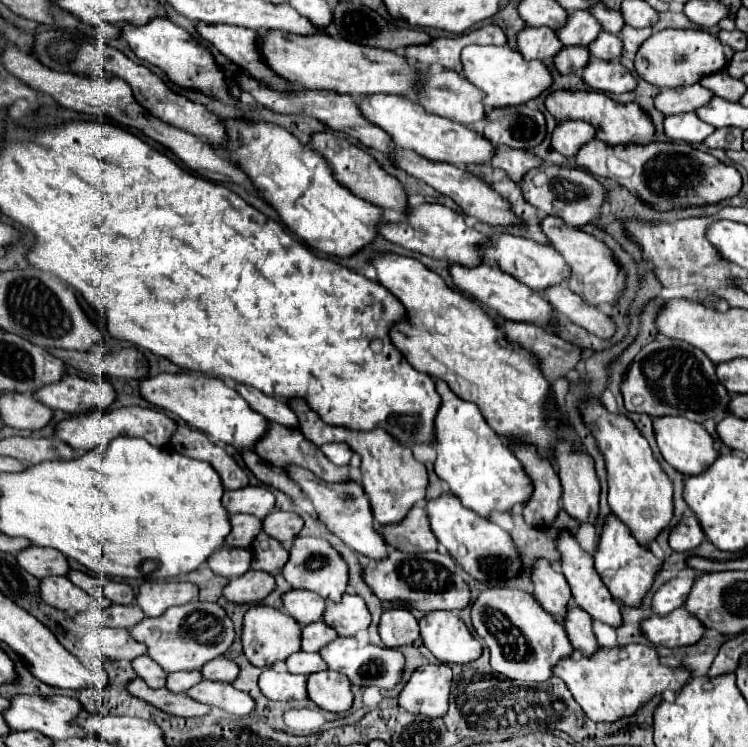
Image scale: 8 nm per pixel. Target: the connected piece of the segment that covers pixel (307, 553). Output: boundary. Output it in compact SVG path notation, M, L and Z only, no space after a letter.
M295 538L291 548L289 548L289 560L283 566L283 578L293 586L293 588L307 588L317 592L321 598L329 600L339 600L341 594L347 588L347 566L339 558L339 554L331 548L327 540L321 538Z

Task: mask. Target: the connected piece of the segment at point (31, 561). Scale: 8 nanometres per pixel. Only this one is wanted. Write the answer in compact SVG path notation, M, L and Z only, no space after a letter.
M29 546L21 550L17 556L17 564L33 574L35 578L45 578L45 576L65 576L69 572L67 558L55 550L55 548L39 548L39 546Z

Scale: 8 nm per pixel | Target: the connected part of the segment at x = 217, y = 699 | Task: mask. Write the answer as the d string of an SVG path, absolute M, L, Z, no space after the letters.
M201 680L199 684L191 686L185 694L195 698L197 702L217 706L235 716L245 716L255 708L255 702L249 694L235 690L231 684L225 684L225 682Z

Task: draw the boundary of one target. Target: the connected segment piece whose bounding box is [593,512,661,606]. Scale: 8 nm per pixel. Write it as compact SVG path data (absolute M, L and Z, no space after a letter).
M611 512L605 516L601 526L601 536L595 548L595 570L601 576L603 584L609 588L609 592L623 604L637 606L643 598L643 594L649 590L653 576L661 568L661 560L653 556L653 552L645 546L641 546L633 534L625 528L625 522L615 518Z

